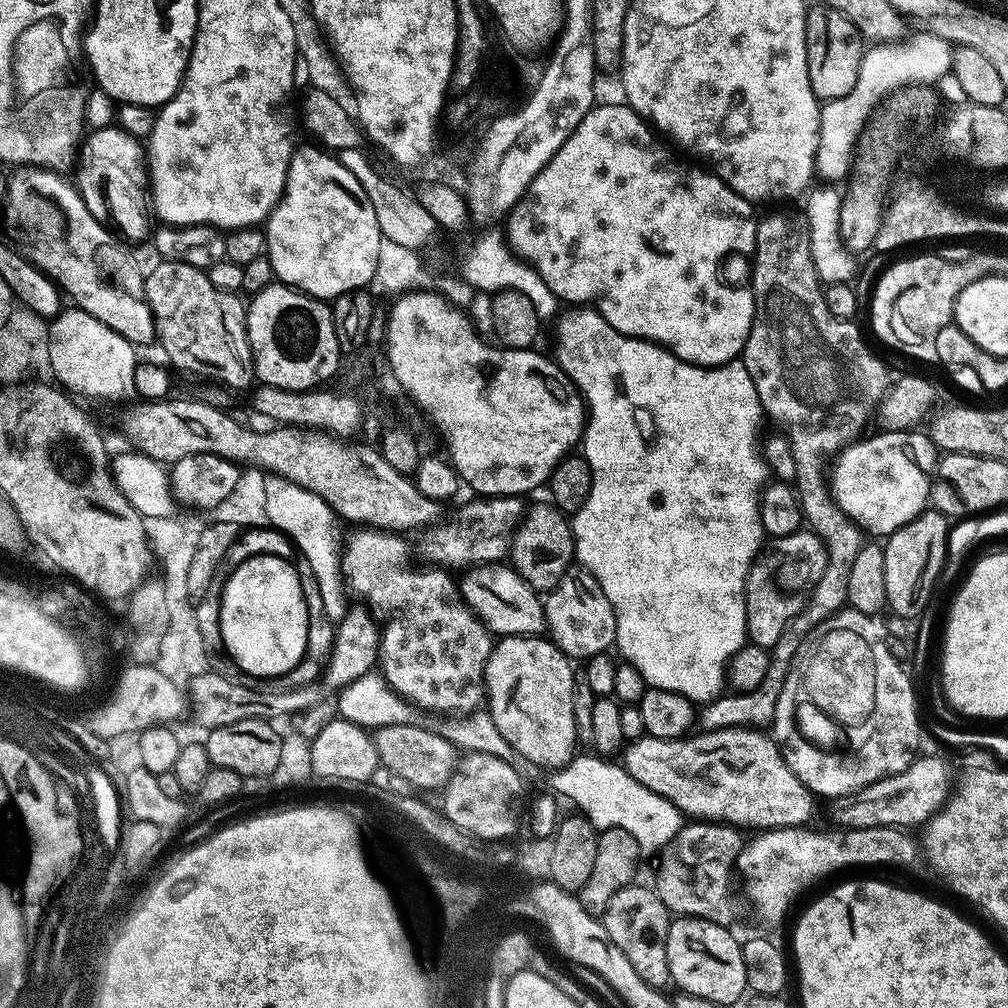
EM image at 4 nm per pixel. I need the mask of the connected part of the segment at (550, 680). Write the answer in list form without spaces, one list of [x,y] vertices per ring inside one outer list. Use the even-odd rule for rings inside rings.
[[[543,635],[501,636],[493,643],[492,653],[486,664],[484,687],[486,689],[486,710],[498,726],[498,734],[518,750],[540,770],[555,770],[569,764],[577,755],[576,723],[574,722],[574,682],[577,673],[572,672],[573,661]]]

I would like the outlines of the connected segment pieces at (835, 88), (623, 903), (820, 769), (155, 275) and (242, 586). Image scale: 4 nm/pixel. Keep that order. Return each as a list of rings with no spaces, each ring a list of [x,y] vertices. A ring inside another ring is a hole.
[[[823,6],[809,7],[806,18],[806,58],[810,86],[816,99],[823,102],[850,94],[858,78],[858,66],[864,57],[866,41],[859,30],[841,12]]]
[[[631,884],[618,890],[601,920],[611,941],[630,959],[634,970],[652,987],[665,987],[671,976],[666,957],[666,938],[672,921],[670,911],[653,887]]]
[[[782,686],[782,694],[778,694],[778,706],[774,710],[774,718],[770,725],[770,735],[780,747],[786,766],[794,770],[794,774],[817,797],[840,796],[850,798],[850,790],[858,794],[858,786],[866,789],[866,782],[874,784],[874,778],[866,778],[862,770],[862,758],[858,758],[854,752],[850,754],[850,738],[854,734],[860,734],[858,728],[834,728],[834,740],[830,744],[802,744],[798,740],[794,726],[792,726],[792,710],[794,710],[794,696],[796,692],[786,690]]]
[[[160,260],[152,269],[147,269],[144,277],[144,299],[147,300],[152,318],[156,321],[156,340],[164,347],[164,352],[168,355],[168,360],[176,368],[181,368],[184,372],[193,372],[196,376],[205,376],[208,380],[217,380],[220,384],[225,384],[228,388],[248,388],[254,384],[254,369],[252,366],[252,348],[248,345],[248,325],[246,323],[246,304],[241,297],[234,292],[223,292],[210,282],[207,271],[194,266],[186,266],[186,262],[174,262],[173,260]]]
[[[256,556],[233,569],[223,583],[220,628],[224,651],[240,670],[250,677],[281,677],[294,670],[307,650],[308,610],[302,582],[291,559]]]

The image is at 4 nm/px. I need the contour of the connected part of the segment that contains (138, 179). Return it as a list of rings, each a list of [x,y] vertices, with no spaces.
[[[115,126],[91,129],[79,145],[75,168],[74,187],[96,220],[103,221],[104,216],[109,216],[111,227],[125,241],[149,239],[150,194],[146,189],[146,152],[141,141]]]

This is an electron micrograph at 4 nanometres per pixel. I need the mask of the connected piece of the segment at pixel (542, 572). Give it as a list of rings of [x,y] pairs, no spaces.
[[[551,503],[540,504],[525,515],[521,525],[516,529],[510,553],[511,567],[537,590],[551,590],[559,584],[569,567],[574,564],[576,543],[572,537],[569,517]]]

